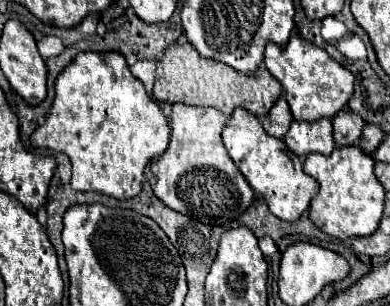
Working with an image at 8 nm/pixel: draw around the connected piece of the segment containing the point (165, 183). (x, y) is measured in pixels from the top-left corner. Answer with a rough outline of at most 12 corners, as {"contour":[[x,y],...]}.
{"contour":[[175,103],[147,167],[167,207],[207,225],[255,199],[223,147],[227,117]]}

